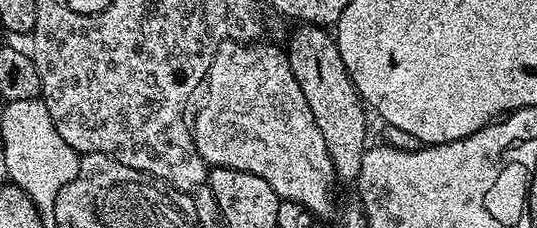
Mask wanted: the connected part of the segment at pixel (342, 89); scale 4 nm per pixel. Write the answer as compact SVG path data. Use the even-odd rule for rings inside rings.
M301 24L298 27L287 45L291 72L295 72L295 80L299 80L299 89L311 108L311 116L315 116L315 124L319 124L319 132L323 132L323 144L327 144L334 175L340 181L342 178L352 183L359 176L359 164L363 164L367 149L366 109L339 56L336 37L323 26Z

